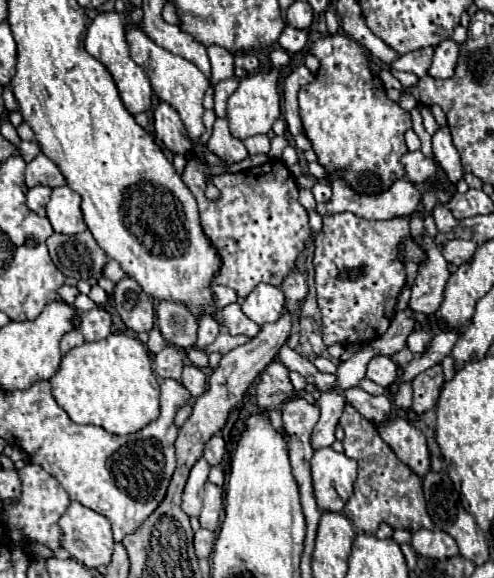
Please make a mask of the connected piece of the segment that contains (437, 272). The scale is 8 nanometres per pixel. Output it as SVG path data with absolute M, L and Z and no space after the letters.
M419 216L411 218L411 232L413 232L413 236L421 236L421 240L425 240L425 244L429 244L429 260L425 262L425 268L419 268L417 280L411 288L409 308L413 312L431 316L441 306L443 290L449 280L449 270L447 270L445 258L441 256L441 250L425 234L423 220Z

